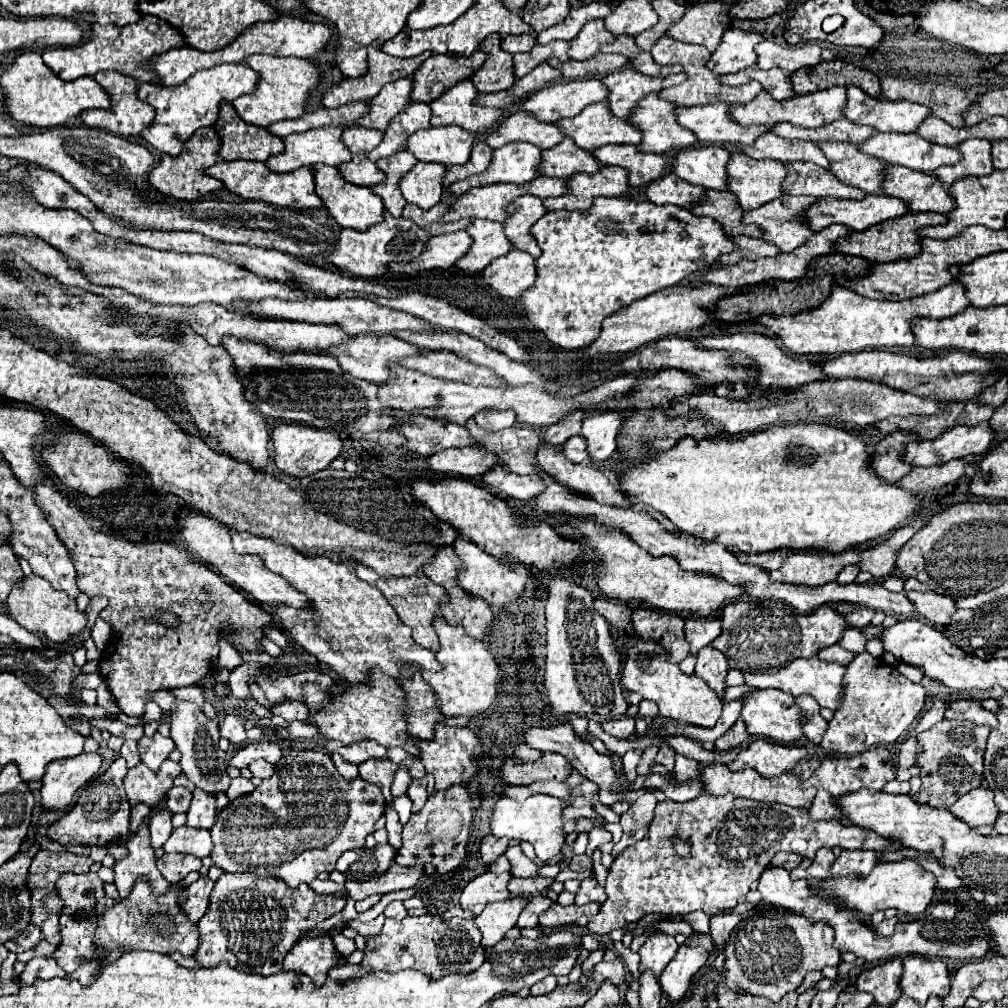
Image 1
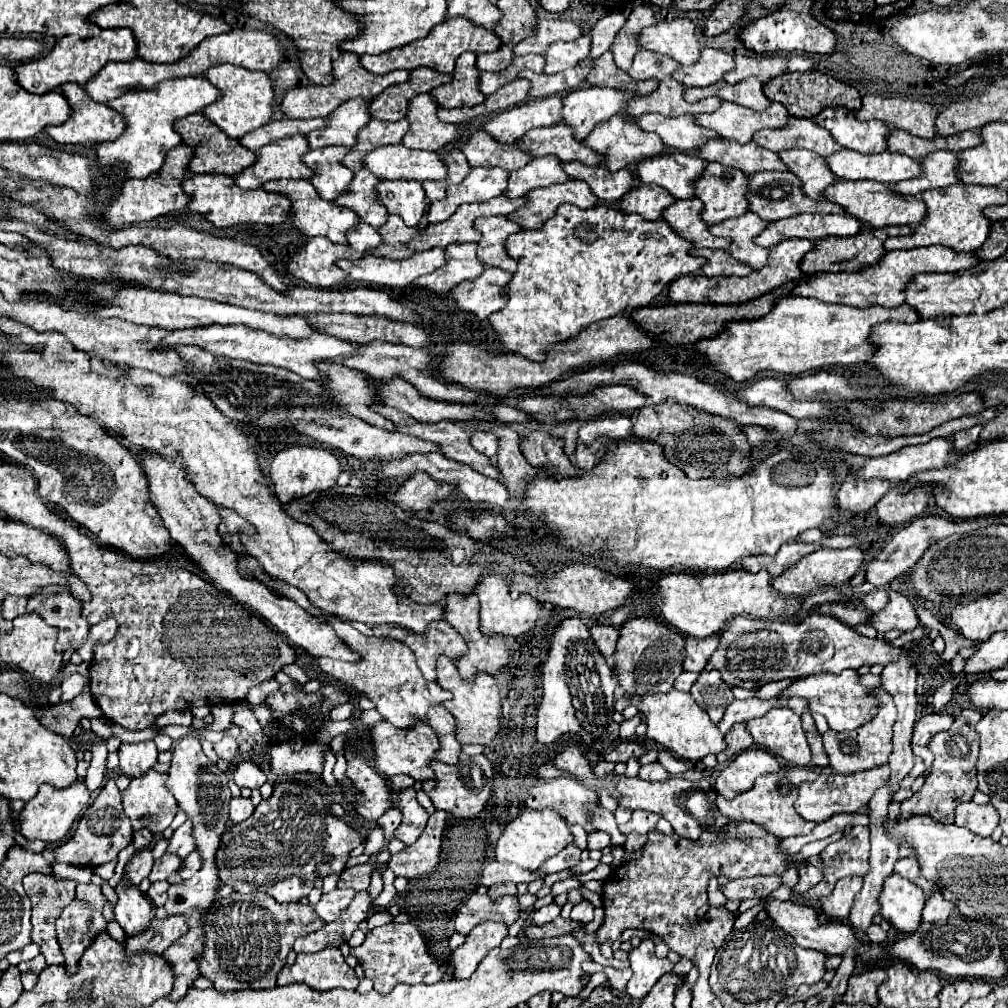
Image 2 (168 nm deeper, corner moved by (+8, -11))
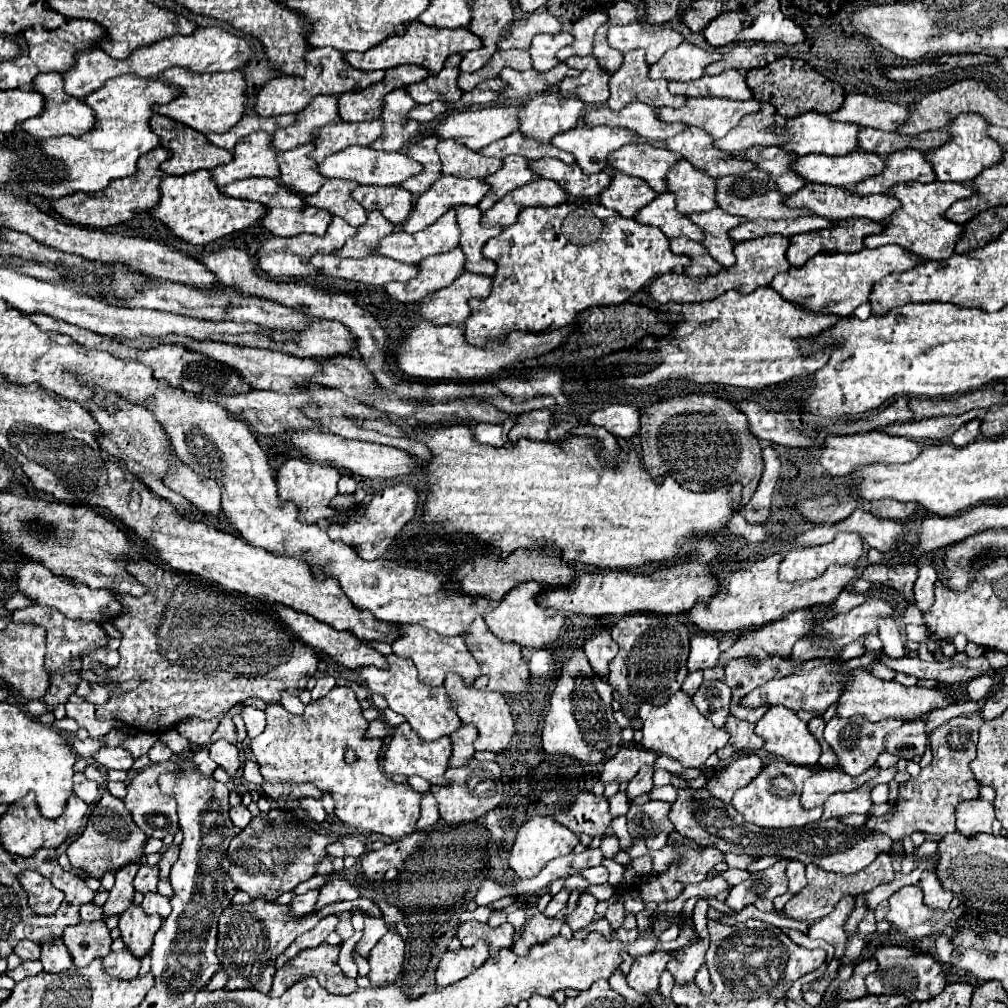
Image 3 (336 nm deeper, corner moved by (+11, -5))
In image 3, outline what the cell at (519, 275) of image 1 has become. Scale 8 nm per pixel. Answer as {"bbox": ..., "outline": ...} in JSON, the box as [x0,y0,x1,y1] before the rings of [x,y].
{"bbox":[419,273,491,325],"outline":[[[461,273],[449,287],[427,295],[419,303],[419,315],[433,325],[463,325],[469,317],[469,297],[485,299],[491,291],[491,277]]]}

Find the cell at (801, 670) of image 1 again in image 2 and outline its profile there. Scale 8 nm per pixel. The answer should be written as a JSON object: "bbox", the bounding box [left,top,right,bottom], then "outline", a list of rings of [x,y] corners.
{"bbox":[782,669,876,731],"outline":[[[844,669],[840,675],[816,673],[816,675],[794,679],[782,691],[782,695],[806,699],[810,713],[824,715],[828,719],[830,729],[834,731],[852,731],[876,715],[876,701],[868,695],[868,689],[858,683],[858,673],[854,669]]]}

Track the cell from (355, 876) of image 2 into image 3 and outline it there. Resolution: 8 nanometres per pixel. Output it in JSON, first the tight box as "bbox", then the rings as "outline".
{"bbox":[311,879,359,913],"outline":[[[331,879],[321,891],[317,899],[317,907],[313,907],[311,913],[321,911],[325,905],[337,903],[337,901],[353,901],[359,897],[359,887],[345,881],[345,879]]]}

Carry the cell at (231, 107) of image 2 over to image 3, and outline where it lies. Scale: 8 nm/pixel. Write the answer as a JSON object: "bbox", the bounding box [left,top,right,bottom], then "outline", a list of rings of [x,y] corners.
{"bbox":[155,67,245,133],"outline":[[[173,67],[169,71],[163,71],[163,75],[157,75],[157,79],[169,79],[169,83],[177,83],[181,87],[181,99],[173,99],[173,103],[167,103],[165,107],[155,107],[155,113],[161,113],[165,117],[171,117],[191,129],[197,129],[201,133],[225,133],[231,127],[237,125],[237,121],[243,117],[245,109],[245,79],[239,71],[229,73],[203,73],[195,75],[187,69]]]}

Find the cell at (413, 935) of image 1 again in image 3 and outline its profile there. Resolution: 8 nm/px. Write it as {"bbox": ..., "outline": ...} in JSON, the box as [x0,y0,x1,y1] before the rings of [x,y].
{"bbox":[369,931,405,985],"outline":[[[391,931],[383,935],[369,955],[369,965],[371,965],[369,981],[373,985],[393,983],[401,975],[403,953],[405,953],[405,943],[401,935],[395,935]]]}

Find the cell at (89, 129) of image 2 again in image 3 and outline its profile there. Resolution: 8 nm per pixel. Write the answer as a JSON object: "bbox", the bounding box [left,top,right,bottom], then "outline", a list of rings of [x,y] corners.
{"bbox":[21,73,95,139],"outline":[[[45,73],[45,75],[37,75],[37,83],[33,83],[33,91],[39,91],[45,99],[45,107],[41,111],[41,115],[27,119],[25,123],[21,123],[21,129],[37,139],[45,139],[45,137],[61,137],[61,135],[83,135],[87,131],[91,131],[93,123],[95,123],[95,113],[77,97],[71,97],[63,91],[63,79],[59,73]]]}

